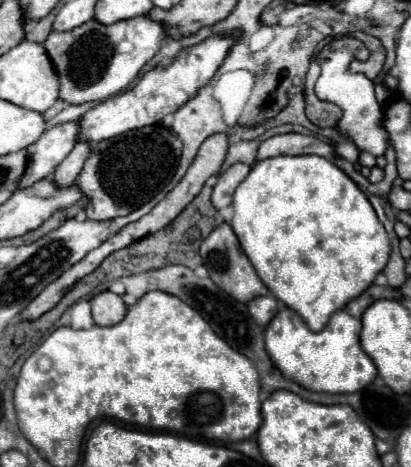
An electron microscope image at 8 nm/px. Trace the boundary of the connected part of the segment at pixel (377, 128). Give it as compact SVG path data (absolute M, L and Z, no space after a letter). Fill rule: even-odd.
M346 36L344 38L336 38L336 40L332 40L330 44L326 44L320 50L316 60L322 66L322 74L316 80L316 96L320 100L334 102L334 104L342 106L344 114L342 114L342 120L338 124L344 124L344 134L348 138L352 138L354 144L362 152L370 152L374 156L382 156L386 146L388 146L388 134L382 128L382 108L376 102L374 84L364 74L350 74L348 72L348 64L352 60L368 60L366 46L356 38L346 38ZM340 80L344 80L344 82L340 82Z

